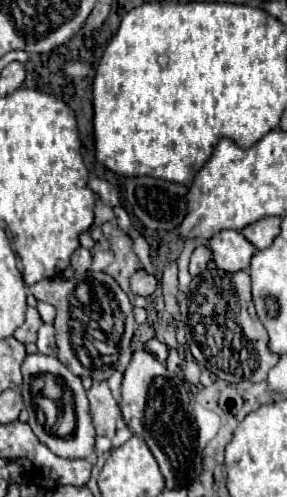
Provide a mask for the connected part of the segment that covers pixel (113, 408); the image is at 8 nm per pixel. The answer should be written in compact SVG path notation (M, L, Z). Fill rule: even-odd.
M106 381L94 383L92 389L88 391L88 399L90 399L90 411L92 411L96 435L104 435L112 439L118 429L118 423L122 421L122 413L116 399L110 393L108 383Z

